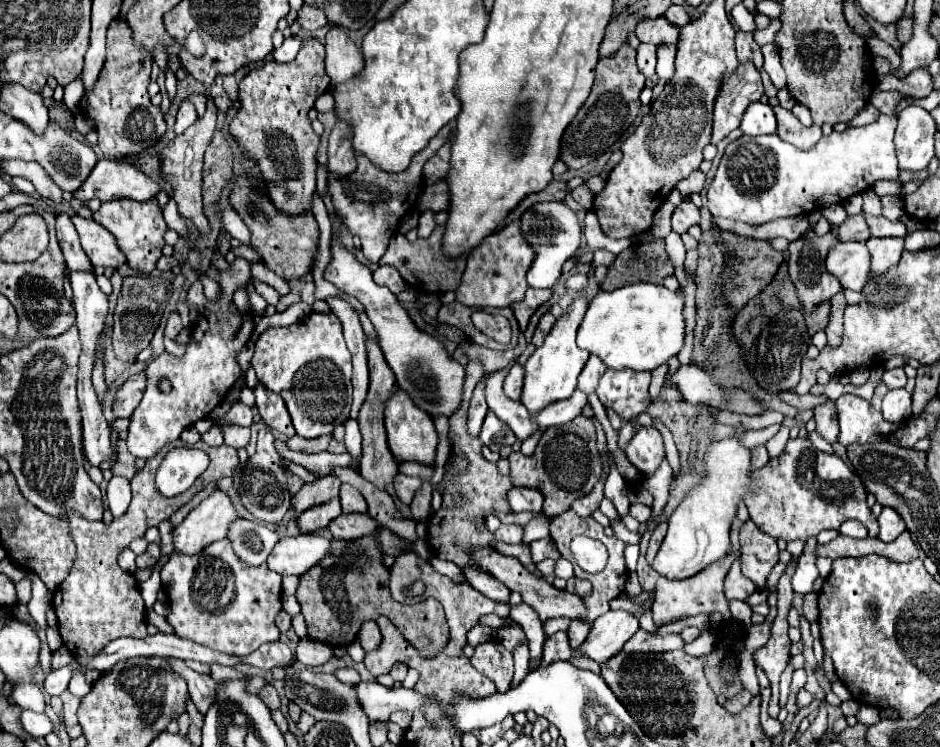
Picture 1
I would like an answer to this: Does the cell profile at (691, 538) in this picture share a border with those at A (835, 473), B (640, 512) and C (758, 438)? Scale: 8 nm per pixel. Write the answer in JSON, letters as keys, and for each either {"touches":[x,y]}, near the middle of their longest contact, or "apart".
{"A":{"touches":[748,485]},"B":"apart","C":{"touches":[743,444]}}

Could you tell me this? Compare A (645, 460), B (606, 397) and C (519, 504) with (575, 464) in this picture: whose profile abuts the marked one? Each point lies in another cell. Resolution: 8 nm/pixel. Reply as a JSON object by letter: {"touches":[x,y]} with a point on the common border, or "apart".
{"A":"apart","B":"apart","C":{"touches":[534,488]}}

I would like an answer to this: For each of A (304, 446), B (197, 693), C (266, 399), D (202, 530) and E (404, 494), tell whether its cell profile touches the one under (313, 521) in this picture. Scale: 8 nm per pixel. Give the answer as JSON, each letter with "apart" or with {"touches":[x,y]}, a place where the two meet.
{"A":"apart","B":"apart","C":"apart","D":"apart","E":"apart"}

